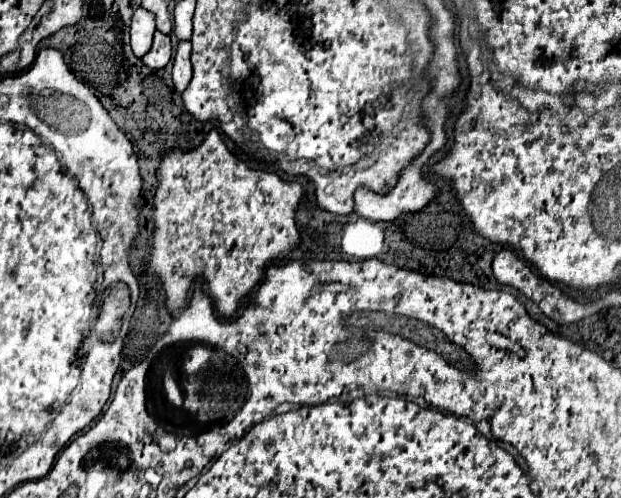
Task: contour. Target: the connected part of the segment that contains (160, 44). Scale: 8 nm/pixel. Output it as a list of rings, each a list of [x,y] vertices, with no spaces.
[[[155,33],[155,39],[153,39],[153,47],[151,51],[143,57],[143,63],[151,69],[151,71],[159,71],[163,69],[171,59],[171,41],[167,35],[163,33]]]

